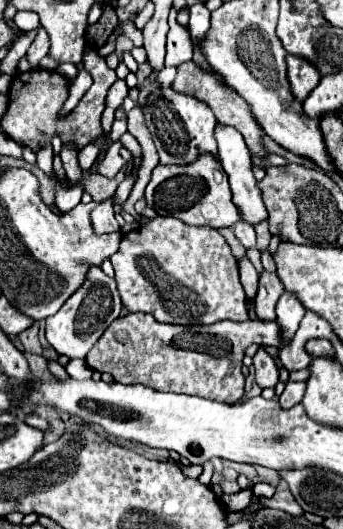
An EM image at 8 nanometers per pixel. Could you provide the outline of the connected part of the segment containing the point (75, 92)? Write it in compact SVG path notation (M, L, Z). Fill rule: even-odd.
M85 69L80 70L70 85L69 97L67 98L67 101L65 101L59 114L61 117L67 115L67 113L76 107L81 97L89 89L92 83L93 80L89 73L87 73Z

